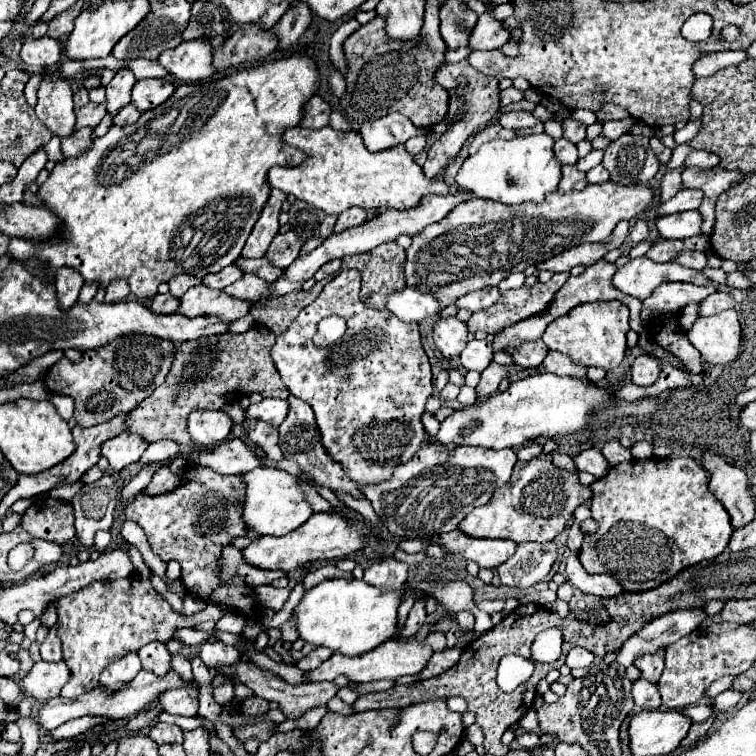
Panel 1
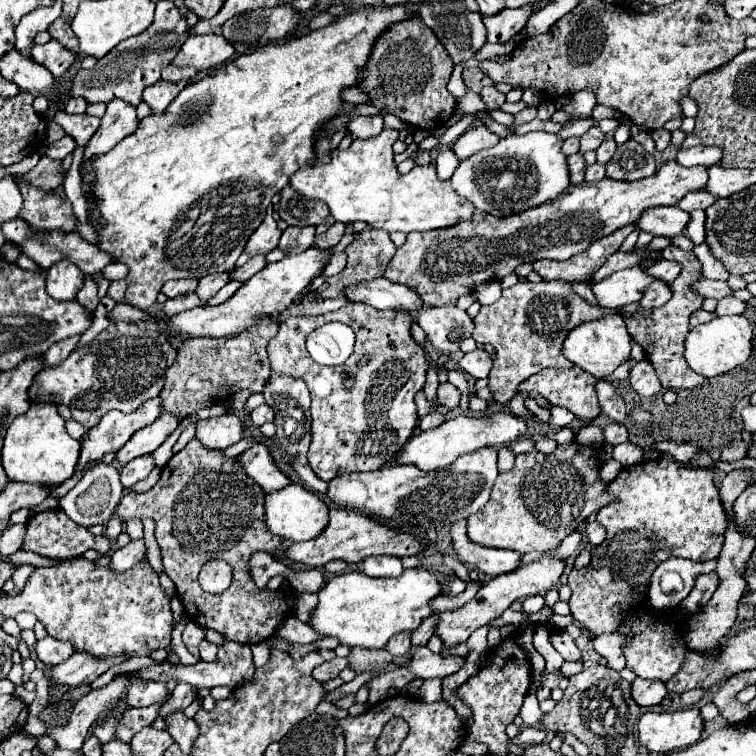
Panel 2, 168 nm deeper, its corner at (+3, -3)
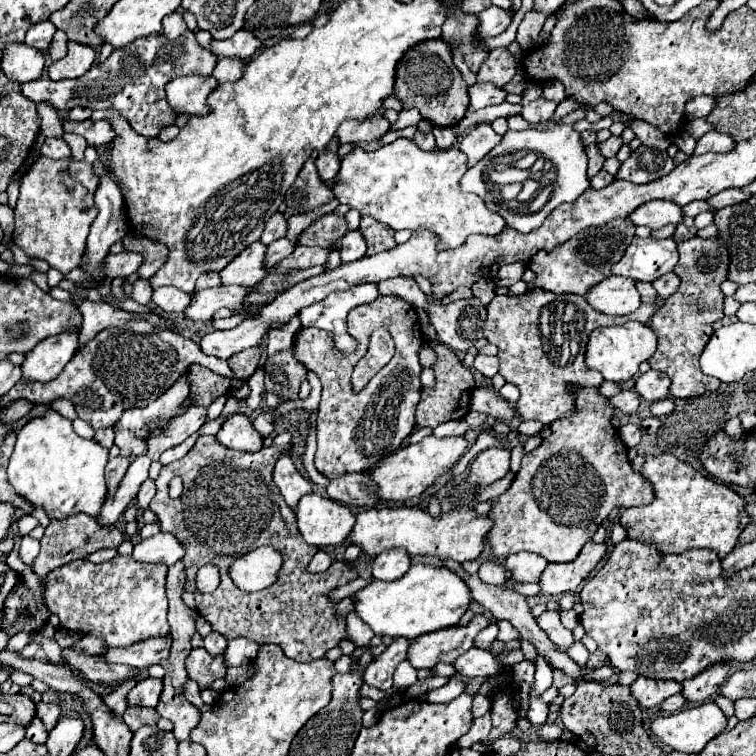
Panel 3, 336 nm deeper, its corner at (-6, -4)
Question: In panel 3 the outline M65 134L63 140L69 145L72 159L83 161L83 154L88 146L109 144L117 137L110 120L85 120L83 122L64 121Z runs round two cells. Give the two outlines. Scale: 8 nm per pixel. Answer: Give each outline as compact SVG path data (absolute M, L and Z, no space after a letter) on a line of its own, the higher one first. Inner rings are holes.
M85 120L83 122L64 121L63 129L66 133L81 135L90 147L109 144L117 137L110 120Z
M65 133L63 135L63 140L65 140L69 145L69 149L72 153L72 159L83 161L83 154L85 154L88 147L86 140L84 140L81 135L75 135L73 133Z

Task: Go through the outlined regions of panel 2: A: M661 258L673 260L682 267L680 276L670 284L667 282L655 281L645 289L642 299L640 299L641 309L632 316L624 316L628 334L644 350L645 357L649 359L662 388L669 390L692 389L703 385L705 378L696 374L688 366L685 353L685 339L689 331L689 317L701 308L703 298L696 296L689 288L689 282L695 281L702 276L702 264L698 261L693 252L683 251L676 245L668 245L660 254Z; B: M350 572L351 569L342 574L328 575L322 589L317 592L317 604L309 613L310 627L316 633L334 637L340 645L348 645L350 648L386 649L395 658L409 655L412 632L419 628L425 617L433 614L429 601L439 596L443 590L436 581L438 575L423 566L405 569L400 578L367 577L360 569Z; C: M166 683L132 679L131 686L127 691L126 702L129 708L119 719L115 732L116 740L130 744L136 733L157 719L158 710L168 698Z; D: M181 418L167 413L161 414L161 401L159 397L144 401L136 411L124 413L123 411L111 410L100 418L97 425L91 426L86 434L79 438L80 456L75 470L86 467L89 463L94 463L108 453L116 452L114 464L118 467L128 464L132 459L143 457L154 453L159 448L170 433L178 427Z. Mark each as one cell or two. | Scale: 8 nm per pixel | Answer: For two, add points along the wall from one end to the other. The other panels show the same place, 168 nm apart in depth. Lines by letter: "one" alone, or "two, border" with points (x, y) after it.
A: two, border (669, 284), (671, 297), (664, 304), (651, 308), (641, 308)
B: two, border (411, 632), (400, 631), (396, 633), (384, 646), (385, 648)
C: two, border (160, 704), (154, 703), (147, 706), (129, 708)
D: two, border (160, 413), (152, 422), (140, 428), (115, 451)

